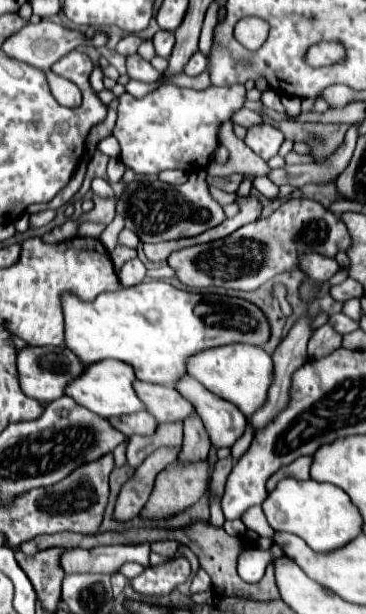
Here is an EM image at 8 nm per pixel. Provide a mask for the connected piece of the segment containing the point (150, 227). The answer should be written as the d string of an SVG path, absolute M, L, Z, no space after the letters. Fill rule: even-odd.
M199 171L193 173L187 183L179 187L163 183L163 189L161 183L151 181L147 177L147 195L145 195L145 177L135 179L127 183L123 193L119 195L117 215L125 219L125 227L135 231L143 243L161 243L161 241L201 235L207 229L217 227L225 219L221 205L209 195L205 175L207 175L205 171Z

